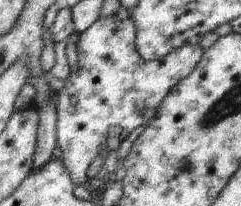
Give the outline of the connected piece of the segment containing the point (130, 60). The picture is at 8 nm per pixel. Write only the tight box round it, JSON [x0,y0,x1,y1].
[58,16,204,186]

